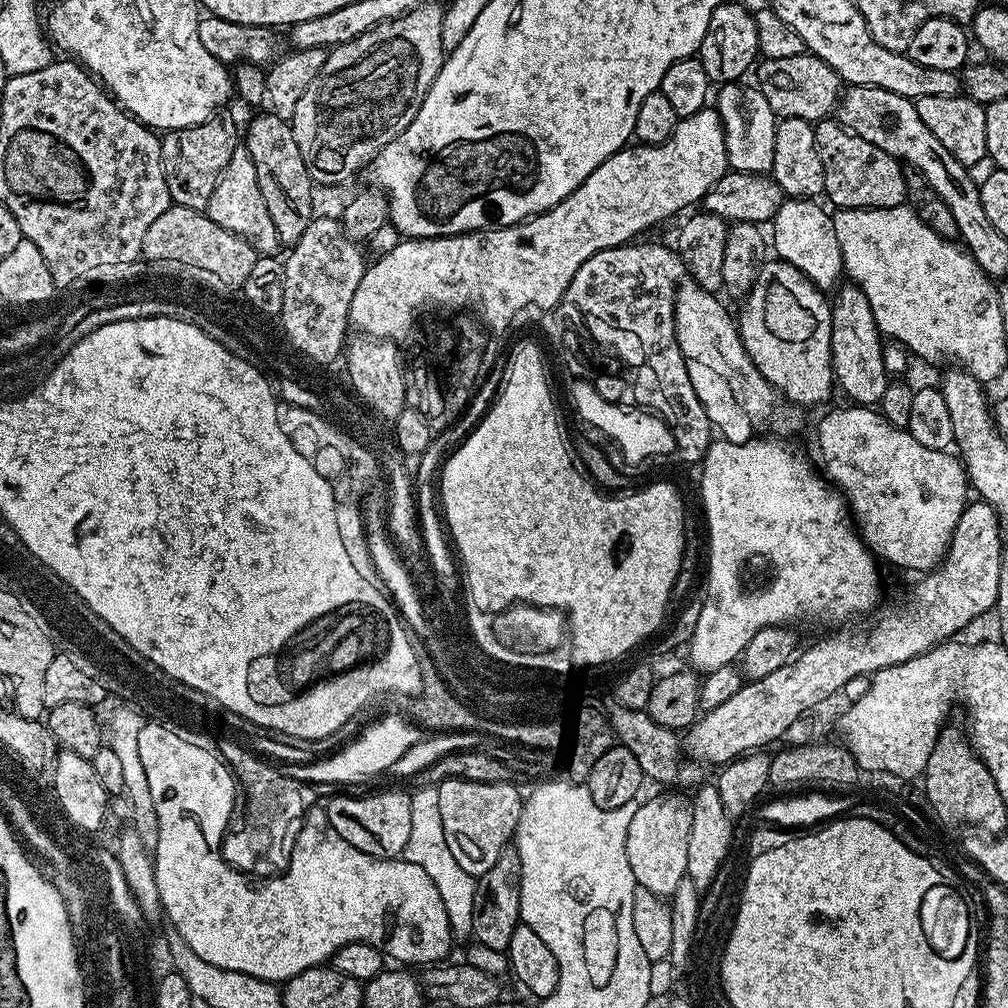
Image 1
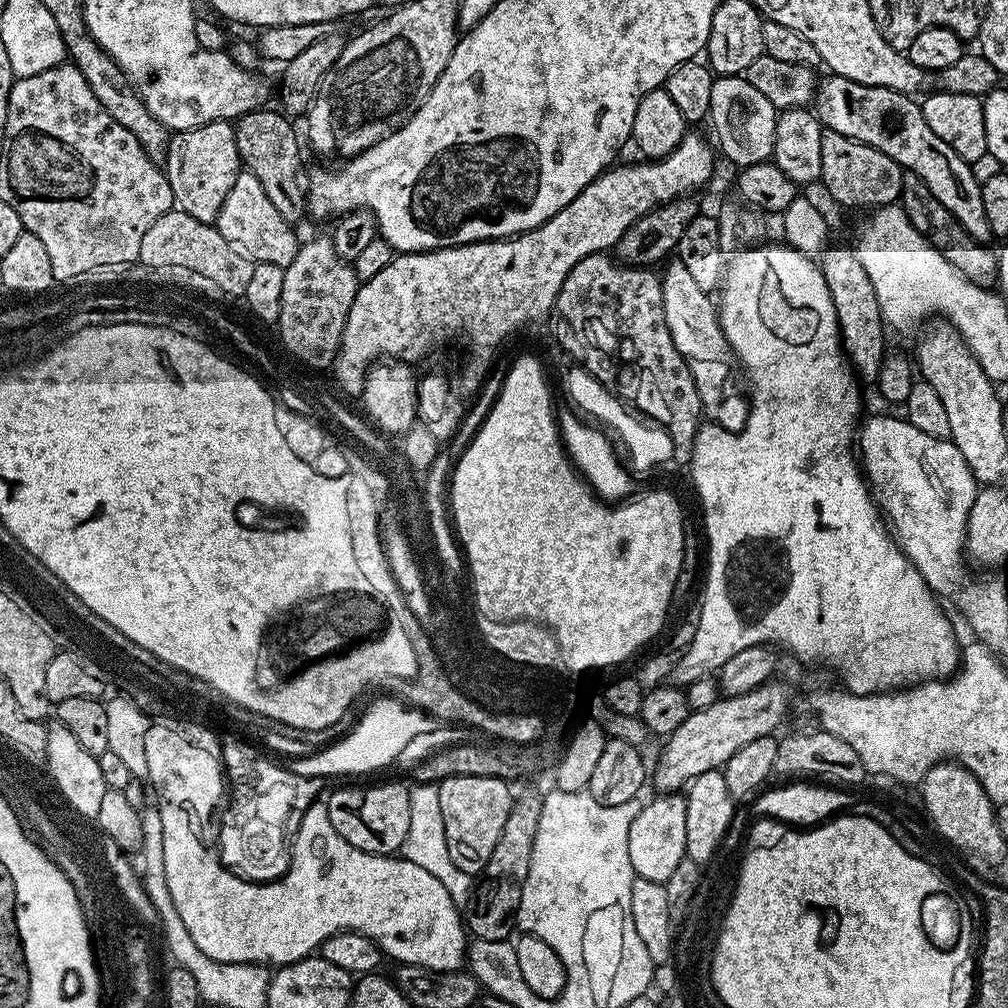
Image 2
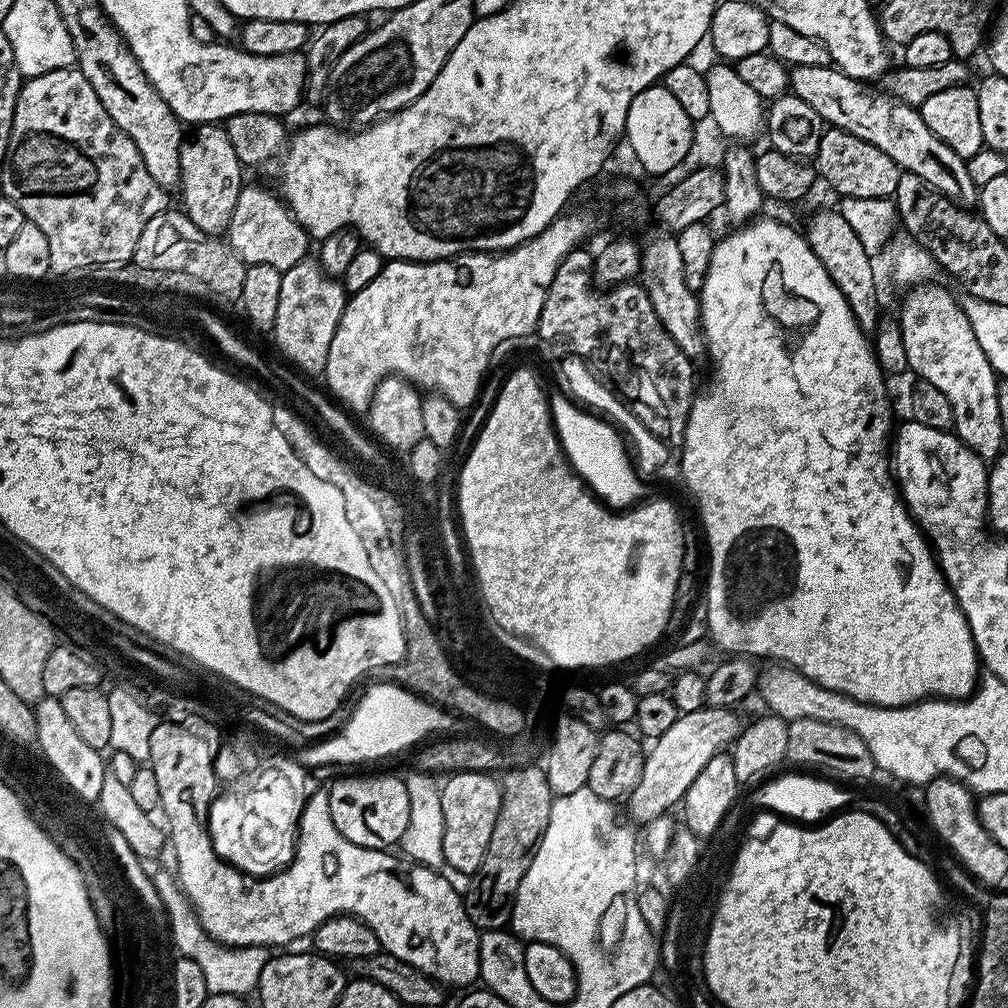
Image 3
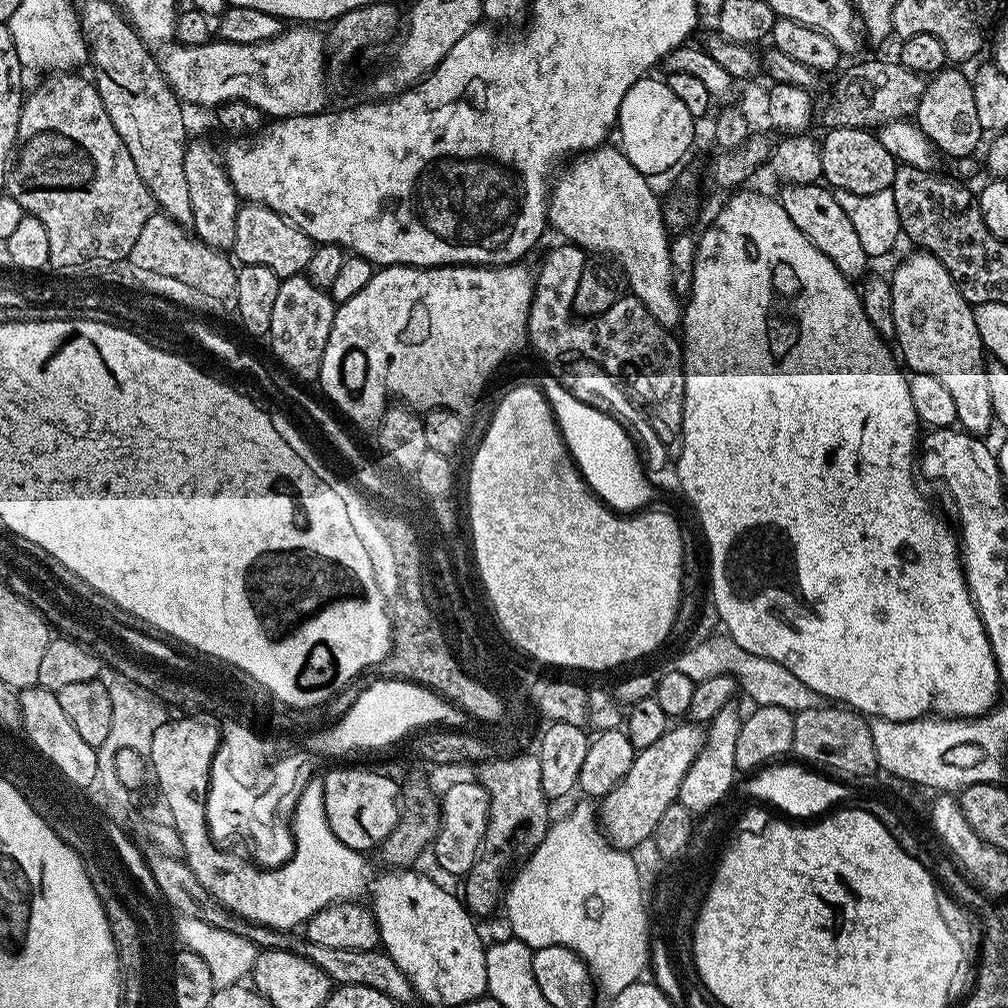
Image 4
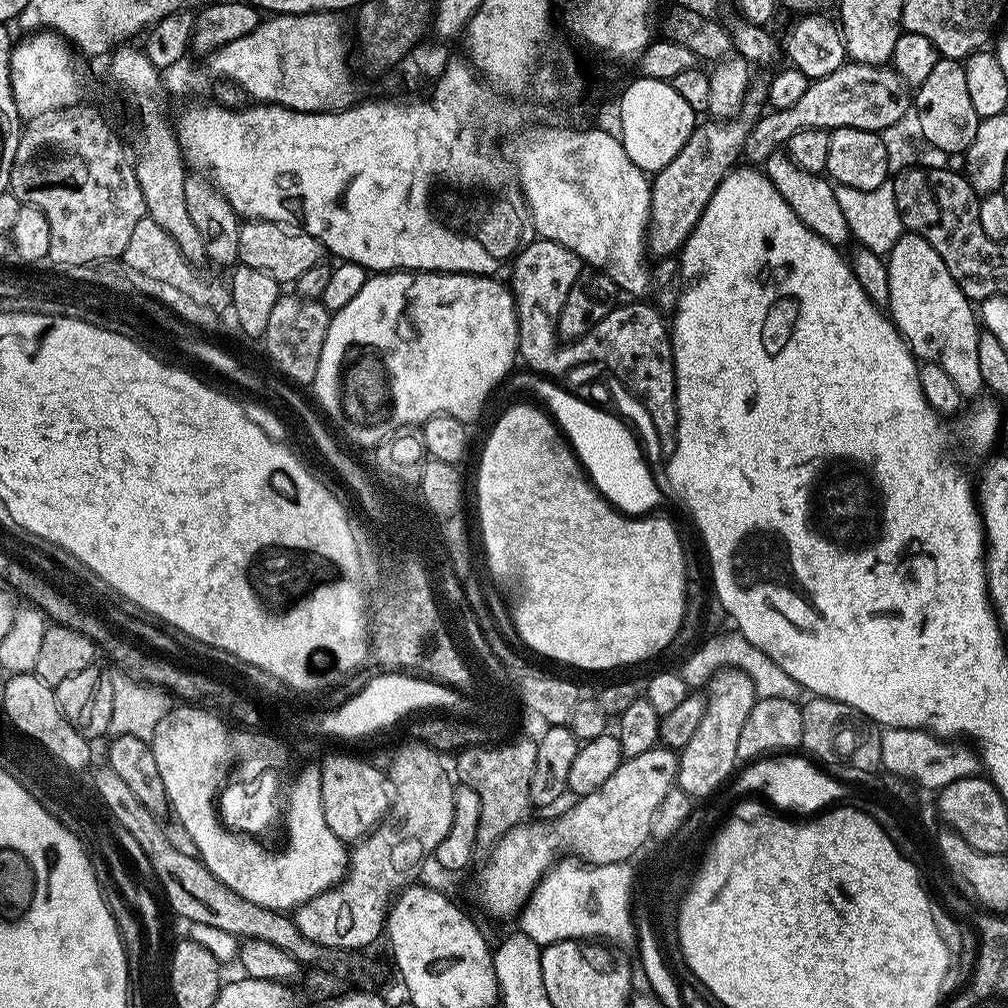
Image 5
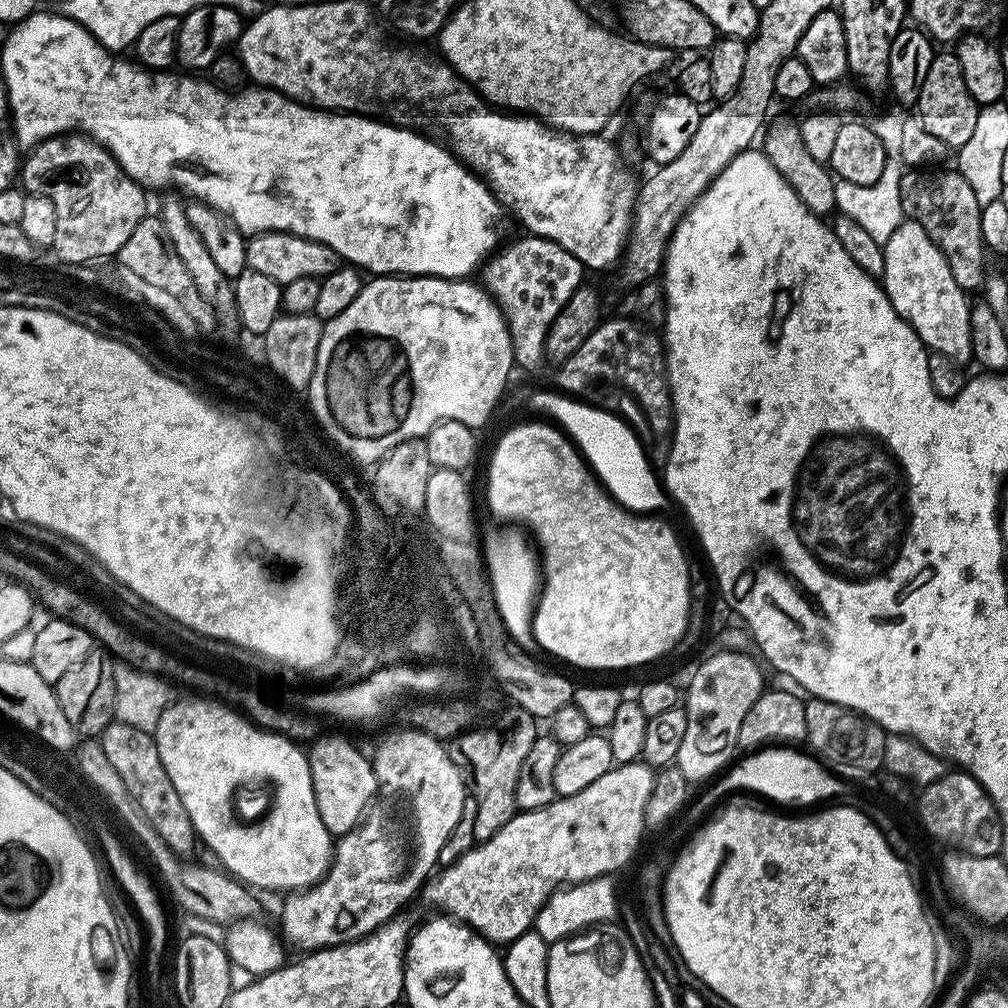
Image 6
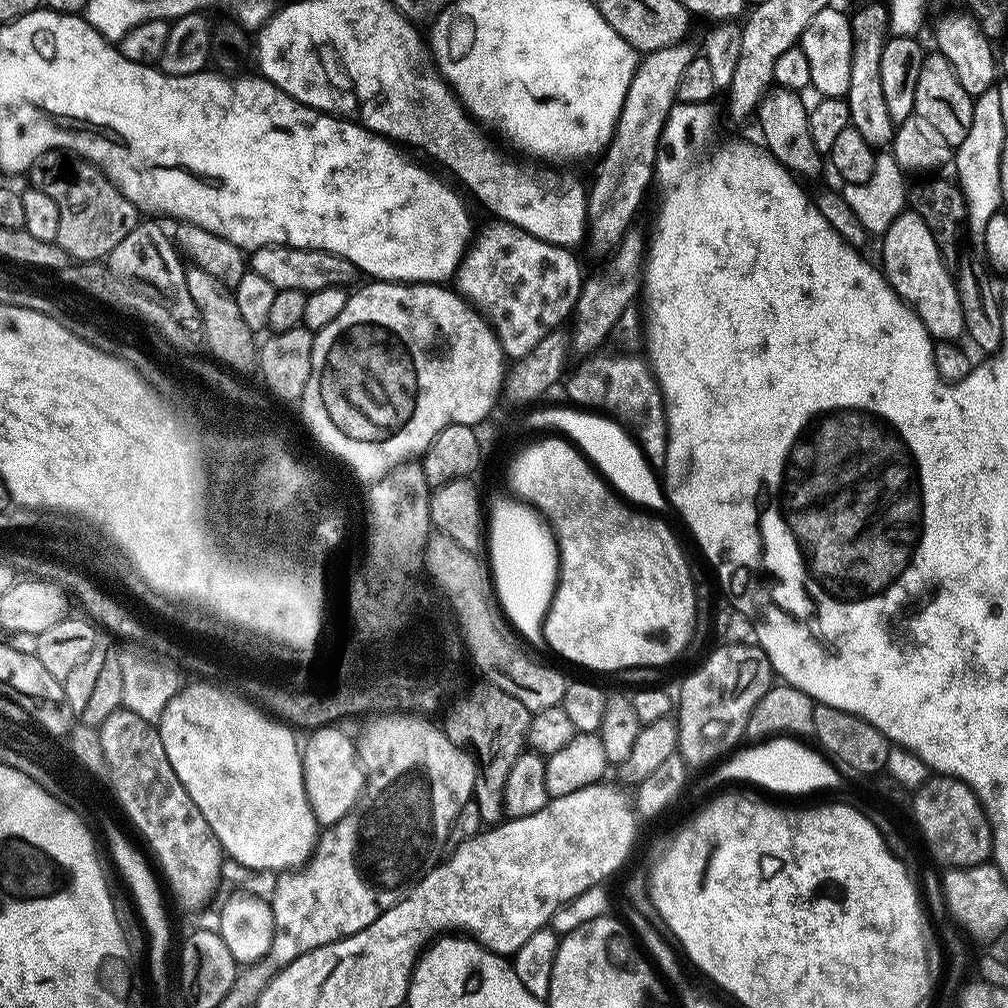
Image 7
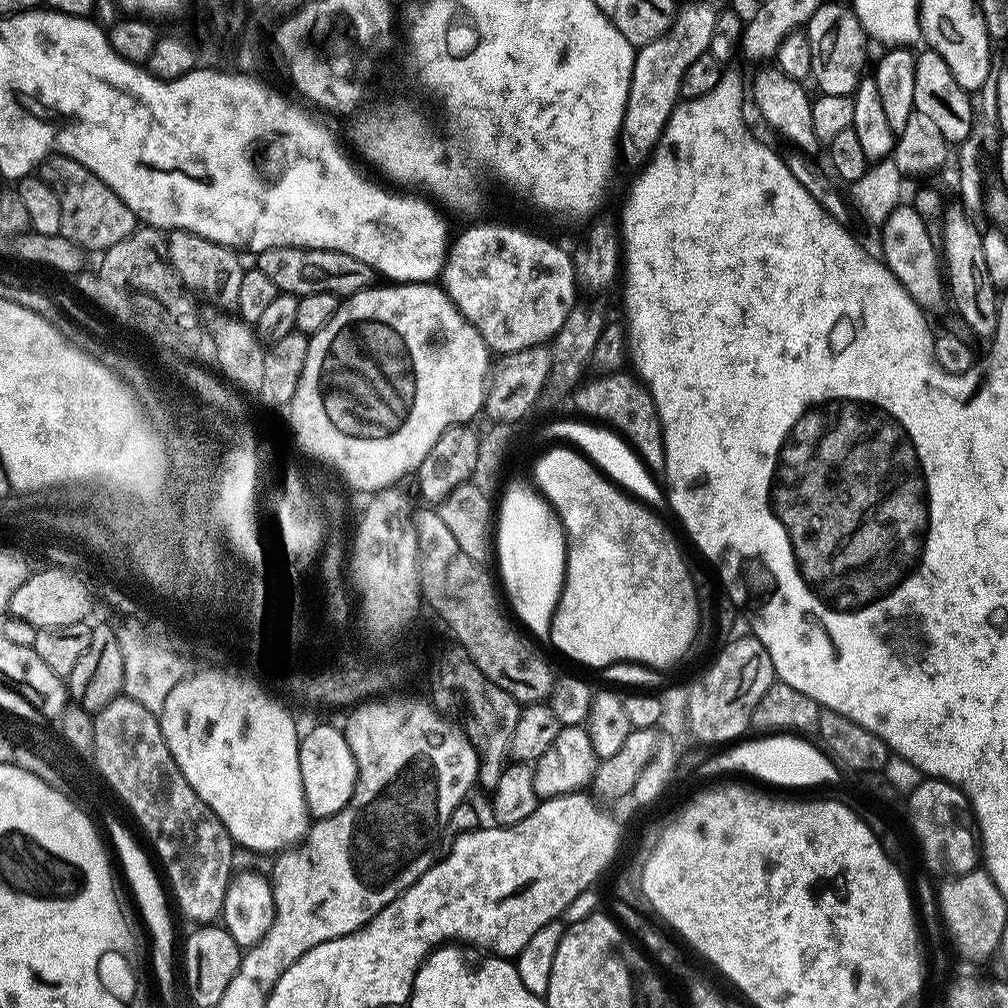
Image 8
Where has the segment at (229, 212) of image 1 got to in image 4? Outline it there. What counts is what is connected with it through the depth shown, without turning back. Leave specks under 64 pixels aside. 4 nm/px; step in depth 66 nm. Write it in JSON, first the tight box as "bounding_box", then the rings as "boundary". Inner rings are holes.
{"bounding_box":[231,203,313,278],"boundary":[[[245,203],[238,210],[238,226],[231,251],[240,264],[267,266],[282,278],[298,276],[307,269],[313,247],[313,240],[301,228],[265,204]]]}

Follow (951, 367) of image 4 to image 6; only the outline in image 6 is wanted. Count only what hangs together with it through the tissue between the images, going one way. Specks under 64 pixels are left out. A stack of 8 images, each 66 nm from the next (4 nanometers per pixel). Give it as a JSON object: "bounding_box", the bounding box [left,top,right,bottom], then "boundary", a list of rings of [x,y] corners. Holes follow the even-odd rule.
{"bounding_box":[882,218,972,365],"boundary":[[[907,218],[882,247],[885,258],[882,287],[896,313],[922,338],[929,353],[937,352],[958,365],[967,365],[972,360],[972,309],[964,288],[954,282],[942,250],[930,242],[930,234],[926,234],[918,222]]]}

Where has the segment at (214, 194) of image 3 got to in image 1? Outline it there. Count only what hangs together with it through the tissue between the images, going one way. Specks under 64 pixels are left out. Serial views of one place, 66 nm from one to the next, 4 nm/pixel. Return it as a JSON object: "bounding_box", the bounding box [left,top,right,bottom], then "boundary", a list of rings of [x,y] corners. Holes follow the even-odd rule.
{"bounding_box":[160,119,238,212],"boundary":[[[219,119],[207,120],[205,124],[196,124],[192,128],[177,128],[163,133],[160,153],[164,159],[164,173],[166,174],[166,186],[172,195],[173,204],[181,204],[187,208],[193,208],[204,212],[210,202],[210,194],[214,194],[214,186],[218,186],[218,180],[226,164],[234,154],[238,146],[238,132],[230,121],[224,120],[219,124]]]}

